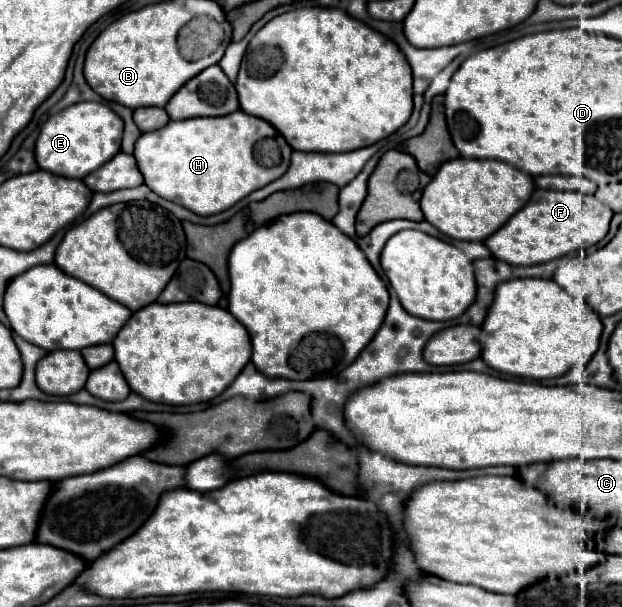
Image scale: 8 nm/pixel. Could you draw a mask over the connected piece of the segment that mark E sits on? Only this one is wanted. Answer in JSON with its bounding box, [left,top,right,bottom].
[35,101,123,179]

